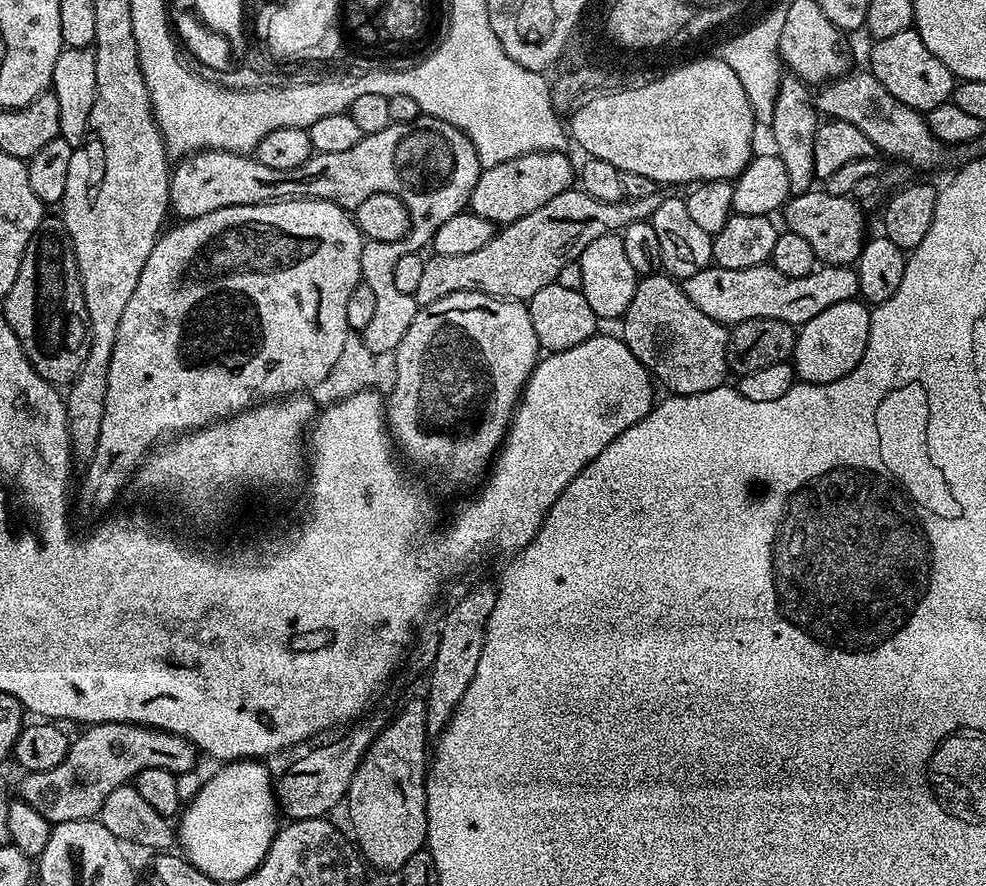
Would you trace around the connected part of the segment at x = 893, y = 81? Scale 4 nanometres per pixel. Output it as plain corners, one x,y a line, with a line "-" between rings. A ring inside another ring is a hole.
915,27
902,30
902,34
890,34
890,38
882,38
871,45
872,53
868,56
867,67
872,76
898,98
906,106
925,114
940,104
951,101
954,87
952,71
930,50
926,50
926,42
916,32

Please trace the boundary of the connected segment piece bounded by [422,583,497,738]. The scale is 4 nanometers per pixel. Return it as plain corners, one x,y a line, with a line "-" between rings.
480,584
472,588
448,613
442,617
440,625
440,641
437,657
434,658
428,677
428,693
422,696
426,710
426,726
429,737
439,737
440,733
452,720
462,702
462,694
466,694
466,686
474,678
474,670
478,670
478,658
482,658
482,646
486,638
486,626
490,614
496,605
497,585

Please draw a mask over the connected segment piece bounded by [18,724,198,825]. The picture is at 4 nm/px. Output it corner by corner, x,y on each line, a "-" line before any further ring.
90,724
81,732
84,733
77,740
75,737
69,743
66,758
58,762
54,770
27,773
20,784
19,799
34,806
34,810
38,810
38,814
42,814
42,818
46,818
51,825
99,817
103,803
110,800
114,790
135,781
142,770
161,768
183,774
195,766
198,757
198,750
186,738
157,728
143,728
140,724

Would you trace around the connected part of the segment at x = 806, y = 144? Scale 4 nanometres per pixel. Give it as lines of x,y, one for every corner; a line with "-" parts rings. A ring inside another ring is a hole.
791,74
780,77
778,94
774,98
774,118
770,125
774,155
786,166
786,175
790,178
790,190
793,194
809,191
812,180
817,179
814,170
814,138
818,127
818,109
814,103
809,85

